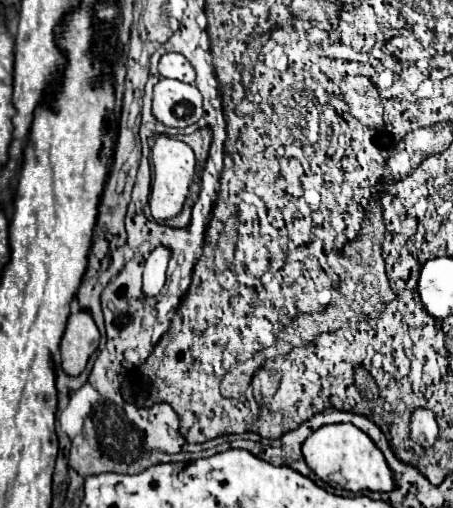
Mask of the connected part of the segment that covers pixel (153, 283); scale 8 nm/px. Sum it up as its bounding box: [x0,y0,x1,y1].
[142,247,170,297]

